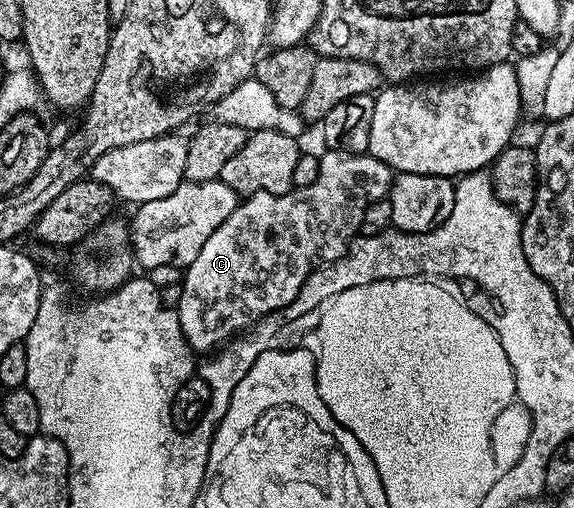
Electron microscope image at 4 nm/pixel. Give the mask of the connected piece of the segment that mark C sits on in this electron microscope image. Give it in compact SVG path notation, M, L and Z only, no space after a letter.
M326 150L324 154L319 158L319 177L315 177L311 185L298 187L285 195L260 191L242 198L231 217L227 217L227 221L223 221L223 225L207 237L203 249L199 249L199 257L184 268L182 300L176 313L185 340L194 352L216 352L234 337L250 330L263 316L291 305L291 301L299 297L299 289L303 289L312 271L336 263L345 256L350 243L359 235L363 213L369 204L388 196L395 172L374 155L348 155L331 150Z

